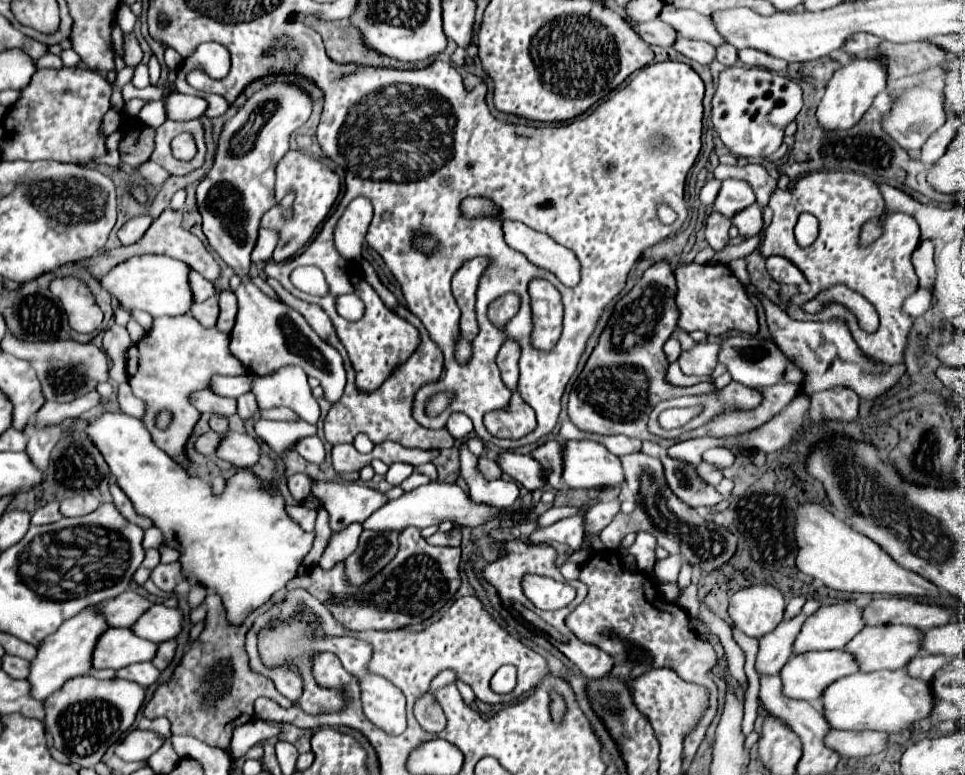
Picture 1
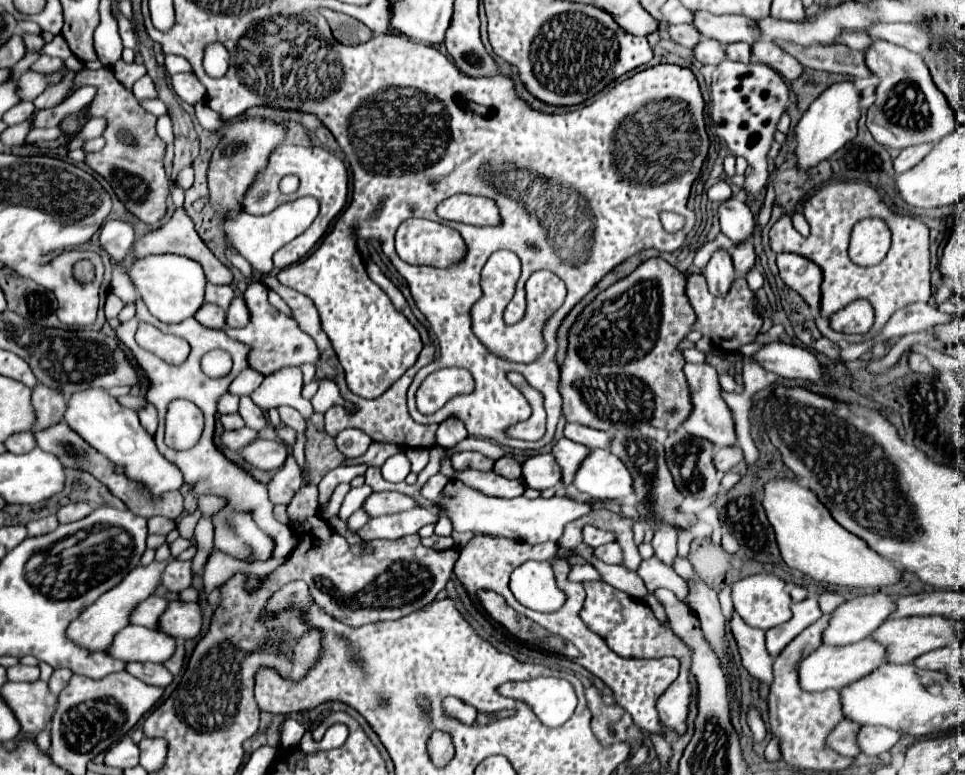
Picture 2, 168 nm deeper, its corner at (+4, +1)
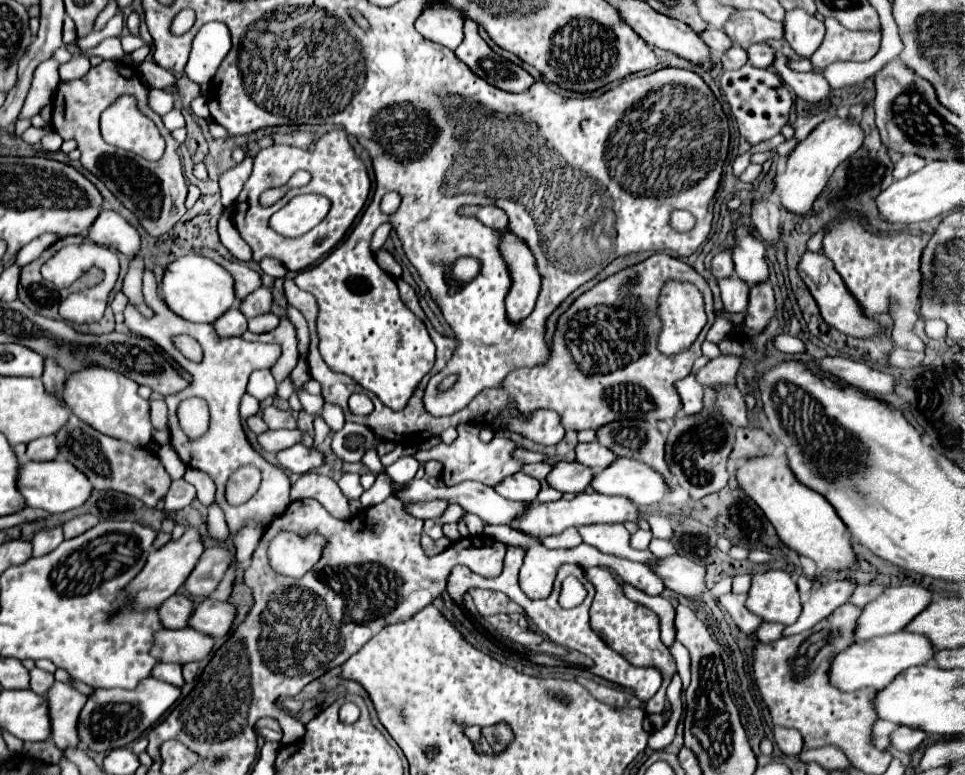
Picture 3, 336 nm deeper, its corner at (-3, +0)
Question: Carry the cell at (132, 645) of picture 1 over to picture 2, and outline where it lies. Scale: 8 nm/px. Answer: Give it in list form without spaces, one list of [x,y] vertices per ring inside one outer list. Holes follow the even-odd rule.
[[[129,625],[121,629],[113,637],[113,643],[105,649],[107,655],[113,655],[125,663],[129,661],[163,663],[173,655],[173,651],[175,651],[173,637],[139,625]]]

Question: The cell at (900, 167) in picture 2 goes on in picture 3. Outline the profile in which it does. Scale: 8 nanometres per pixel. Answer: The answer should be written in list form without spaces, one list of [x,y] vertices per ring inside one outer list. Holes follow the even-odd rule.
[[[912,154],[902,156],[902,158],[894,164],[894,180],[906,178],[908,174],[920,170],[924,164],[926,164],[926,162],[924,162],[924,158],[920,158],[920,156],[912,156]]]

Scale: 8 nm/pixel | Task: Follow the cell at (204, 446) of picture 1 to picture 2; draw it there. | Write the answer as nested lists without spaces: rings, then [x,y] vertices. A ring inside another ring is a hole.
[[[241,427],[241,429],[235,429],[235,431],[223,431],[223,435],[221,435],[219,441],[221,441],[221,447],[237,451],[239,447],[251,443],[255,437],[257,437],[257,433],[253,429]]]

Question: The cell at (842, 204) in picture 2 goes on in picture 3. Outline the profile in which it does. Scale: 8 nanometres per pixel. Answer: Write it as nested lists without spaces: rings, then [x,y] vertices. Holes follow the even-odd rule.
[[[856,218],[832,224],[832,228],[828,228],[828,232],[824,236],[824,254],[832,260],[836,272],[842,276],[844,284],[854,294],[854,298],[862,304],[864,314],[868,314],[868,316],[888,312],[890,298],[896,298],[898,304],[918,300],[918,294],[920,294],[920,256],[922,256],[924,246],[926,246],[926,240],[922,236],[912,236],[906,232],[876,236],[876,234],[868,232],[866,226],[860,224],[860,220],[856,220]]]

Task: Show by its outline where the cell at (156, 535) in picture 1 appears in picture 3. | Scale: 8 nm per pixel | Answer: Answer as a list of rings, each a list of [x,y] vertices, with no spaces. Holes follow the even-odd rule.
[[[176,480],[176,482],[172,482],[172,486],[166,494],[164,512],[176,512],[176,510],[188,506],[194,498],[196,498],[196,490],[192,490],[186,480]]]

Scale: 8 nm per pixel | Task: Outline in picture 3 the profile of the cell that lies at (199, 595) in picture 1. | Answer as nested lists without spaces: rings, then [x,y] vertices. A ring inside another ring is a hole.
[[[188,468],[186,474],[184,474],[184,480],[190,482],[190,484],[196,488],[196,492],[198,492],[196,498],[198,498],[204,506],[210,506],[210,504],[212,504],[212,500],[214,500],[214,492],[216,492],[216,486],[214,486],[212,478],[210,478],[206,472],[196,470],[196,468]]]

